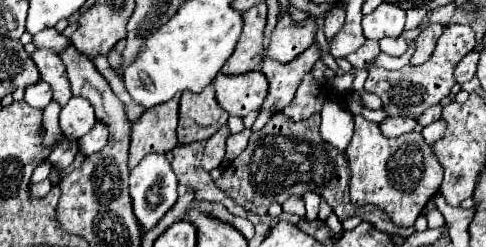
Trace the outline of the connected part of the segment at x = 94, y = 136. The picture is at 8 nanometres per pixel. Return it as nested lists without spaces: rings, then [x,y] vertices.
[[[95,122],[93,130],[89,134],[85,134],[83,138],[79,138],[79,150],[89,156],[89,154],[99,152],[107,142],[109,142],[107,126],[103,122]]]

